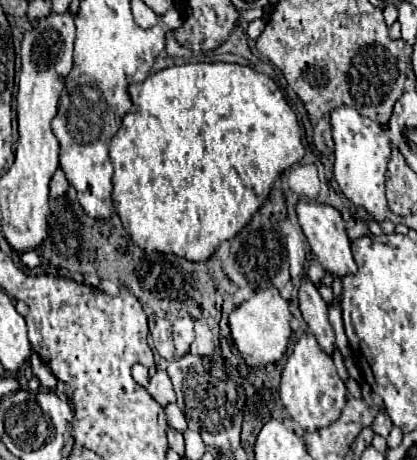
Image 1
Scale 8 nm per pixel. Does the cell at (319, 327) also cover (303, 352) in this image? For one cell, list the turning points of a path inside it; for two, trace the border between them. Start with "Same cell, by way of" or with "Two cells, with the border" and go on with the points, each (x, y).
Two cells, with the border (308, 330), (317, 339), (317, 342), (319, 343), (321, 350), (323, 350), (325, 354), (332, 356)

